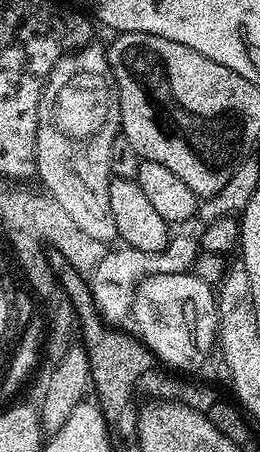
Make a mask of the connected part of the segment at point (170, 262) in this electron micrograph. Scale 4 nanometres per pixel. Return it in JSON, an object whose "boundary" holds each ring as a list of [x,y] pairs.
{"boundary":[[[172,236],[159,253],[146,253],[130,247],[118,248],[112,248],[104,255],[89,278],[96,306],[104,314],[111,313],[110,320],[115,323],[119,323],[123,316],[125,318],[128,316],[129,302],[135,292],[135,286],[144,277],[152,277],[158,273],[186,273],[192,268],[197,256],[197,241],[194,236],[193,238]]]}

